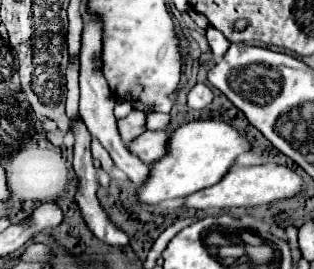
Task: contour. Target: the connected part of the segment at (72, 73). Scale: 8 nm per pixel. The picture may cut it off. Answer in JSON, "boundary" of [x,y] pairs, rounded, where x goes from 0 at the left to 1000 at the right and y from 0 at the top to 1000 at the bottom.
{"boundary":[[[226,212],[213,242],[213,428],[245,428],[245,383],[252,383],[252,219]]]}

